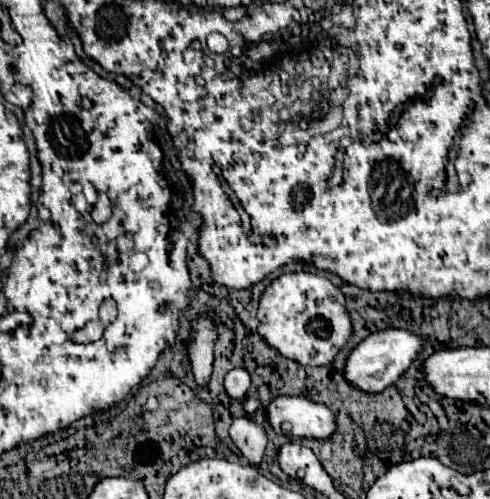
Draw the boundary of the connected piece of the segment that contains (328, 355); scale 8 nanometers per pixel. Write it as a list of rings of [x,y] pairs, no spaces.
[[[287,273],[277,277],[261,295],[259,333],[283,357],[299,365],[331,367],[335,355],[353,335],[353,323],[345,309],[345,295],[329,279],[313,273]]]

